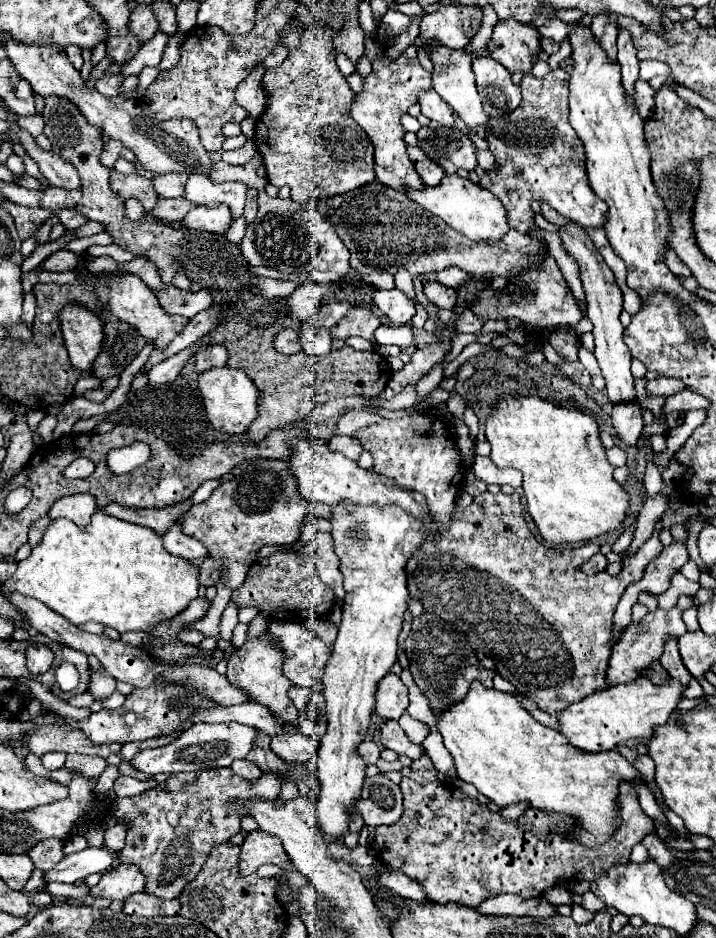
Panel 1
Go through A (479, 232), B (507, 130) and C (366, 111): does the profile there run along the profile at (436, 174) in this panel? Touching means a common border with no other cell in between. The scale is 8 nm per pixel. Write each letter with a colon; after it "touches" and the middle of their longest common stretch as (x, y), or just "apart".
A: touches (437, 184)
B: apart
C: touches (414, 166)

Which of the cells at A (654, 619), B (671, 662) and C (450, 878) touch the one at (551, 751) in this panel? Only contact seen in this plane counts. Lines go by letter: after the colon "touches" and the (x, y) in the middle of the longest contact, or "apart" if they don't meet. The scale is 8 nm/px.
A: apart
B: apart
C: touches (573, 822)

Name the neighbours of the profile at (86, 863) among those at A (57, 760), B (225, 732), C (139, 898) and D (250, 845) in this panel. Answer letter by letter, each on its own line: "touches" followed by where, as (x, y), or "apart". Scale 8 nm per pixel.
A: apart
B: apart
C: apart
D: apart

